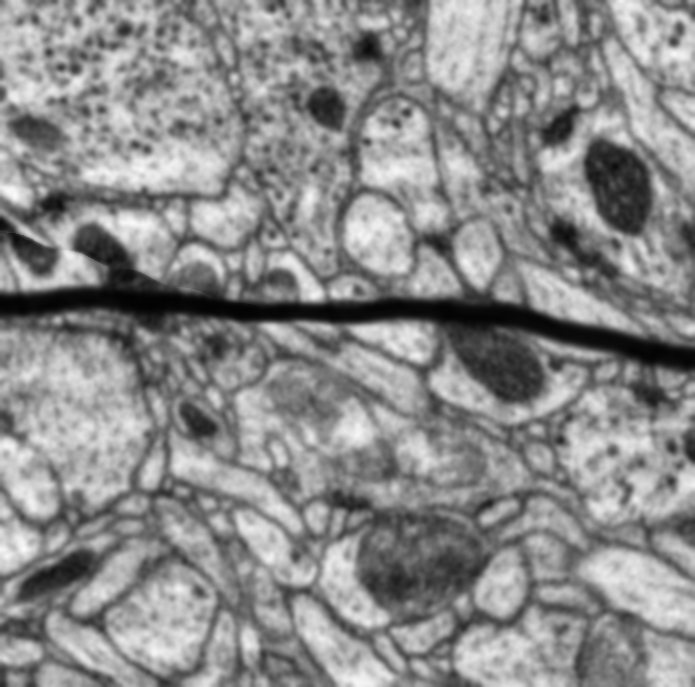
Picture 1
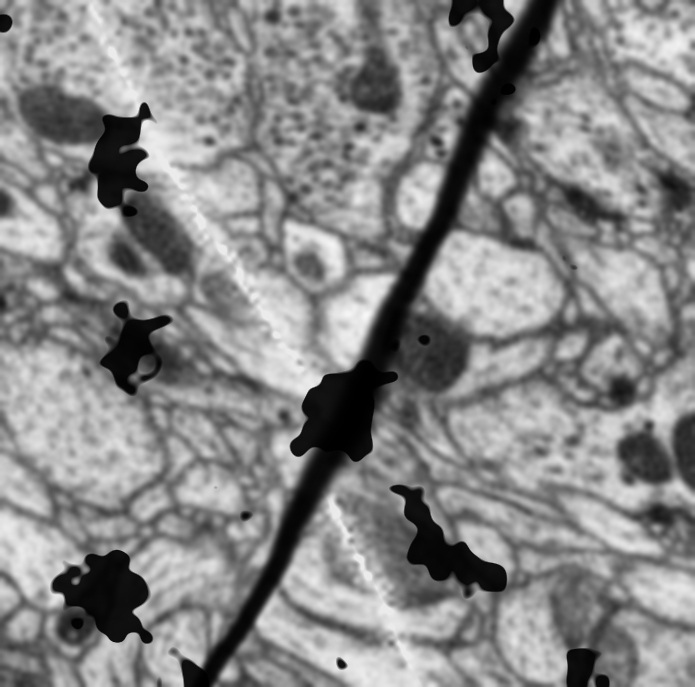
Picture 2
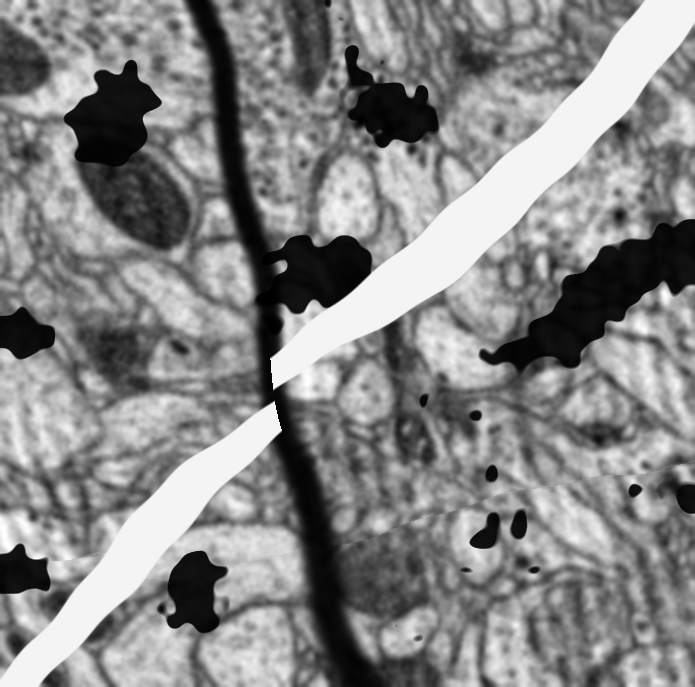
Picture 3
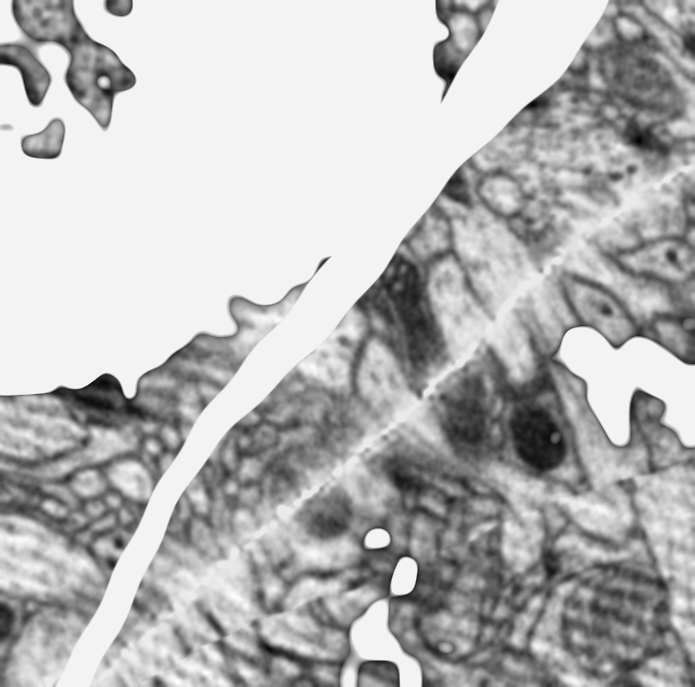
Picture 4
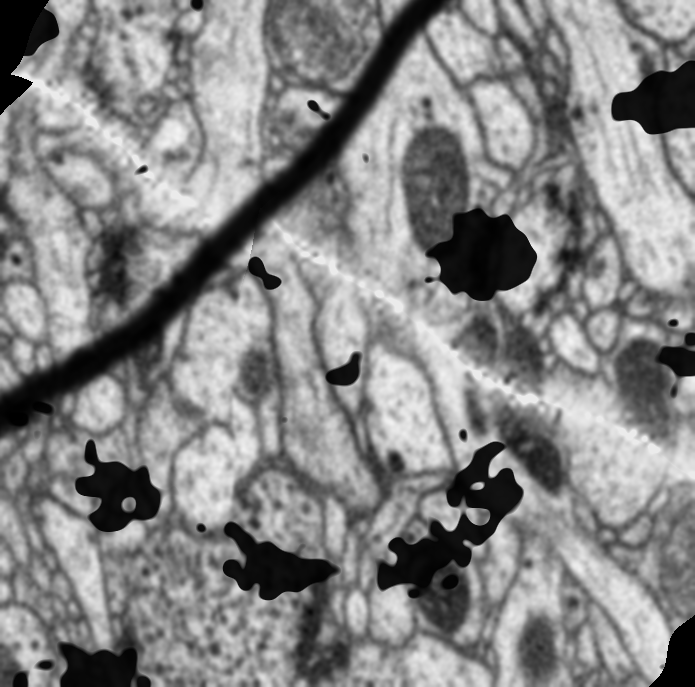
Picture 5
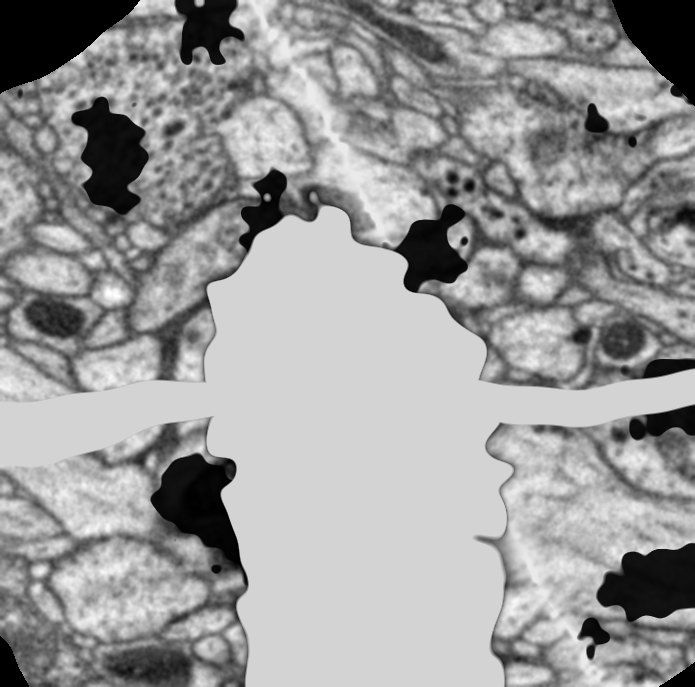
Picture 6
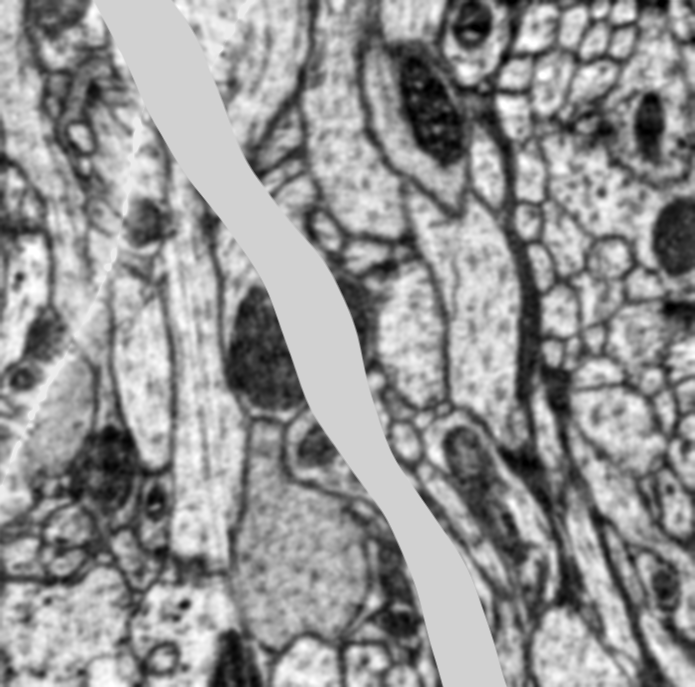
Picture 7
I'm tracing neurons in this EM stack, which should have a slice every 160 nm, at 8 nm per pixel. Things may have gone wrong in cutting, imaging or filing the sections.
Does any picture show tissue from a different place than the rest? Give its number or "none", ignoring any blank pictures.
7

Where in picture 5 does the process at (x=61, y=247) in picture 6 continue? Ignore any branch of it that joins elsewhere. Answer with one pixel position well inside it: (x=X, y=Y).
(x=356, y=611)

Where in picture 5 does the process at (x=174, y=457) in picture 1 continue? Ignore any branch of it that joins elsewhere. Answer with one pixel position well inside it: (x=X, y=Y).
(x=602, y=327)

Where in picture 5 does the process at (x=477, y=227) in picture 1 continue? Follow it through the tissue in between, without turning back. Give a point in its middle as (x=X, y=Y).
(x=100, y=400)

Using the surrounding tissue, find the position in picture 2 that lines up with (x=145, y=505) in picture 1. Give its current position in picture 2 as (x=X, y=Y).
(x=162, y=524)

